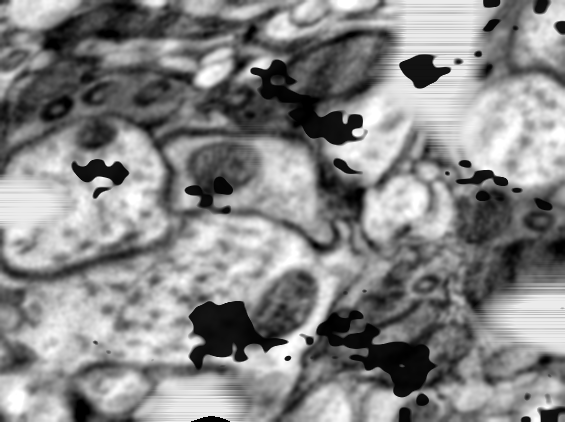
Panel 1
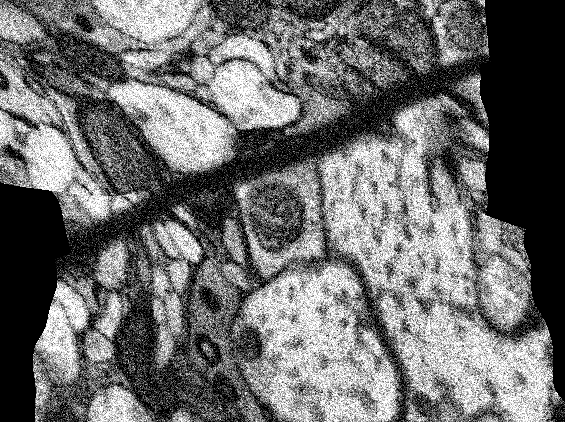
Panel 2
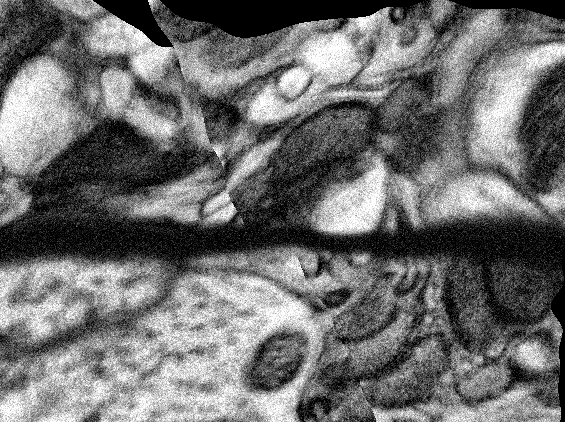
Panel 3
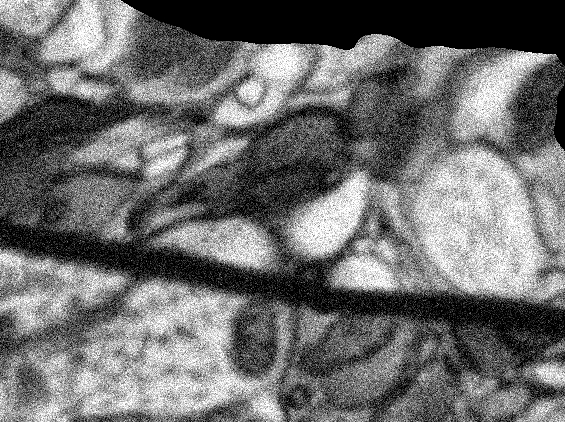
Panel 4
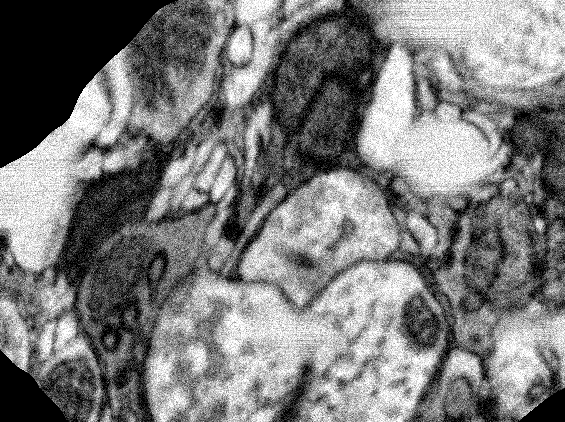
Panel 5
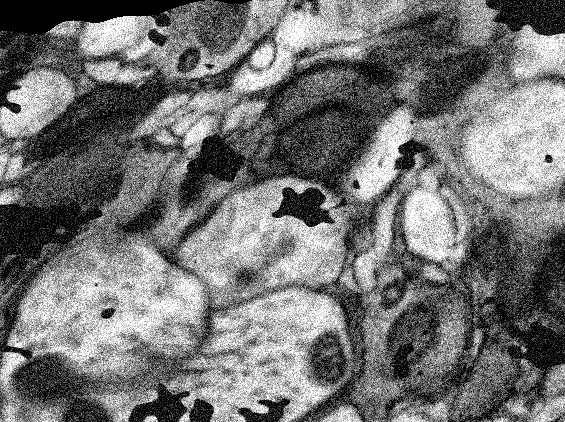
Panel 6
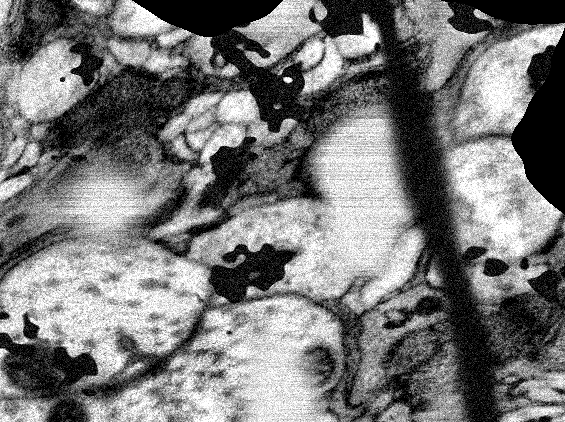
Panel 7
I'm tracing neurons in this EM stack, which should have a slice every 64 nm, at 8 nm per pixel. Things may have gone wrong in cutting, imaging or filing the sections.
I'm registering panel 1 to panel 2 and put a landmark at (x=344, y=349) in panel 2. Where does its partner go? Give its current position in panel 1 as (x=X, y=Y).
(x=79, y=230)

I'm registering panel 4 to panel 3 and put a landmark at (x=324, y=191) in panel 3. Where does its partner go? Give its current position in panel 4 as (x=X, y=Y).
(x=295, y=198)

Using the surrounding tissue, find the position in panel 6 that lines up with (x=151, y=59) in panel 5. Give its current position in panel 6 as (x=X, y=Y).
(x=184, y=19)

